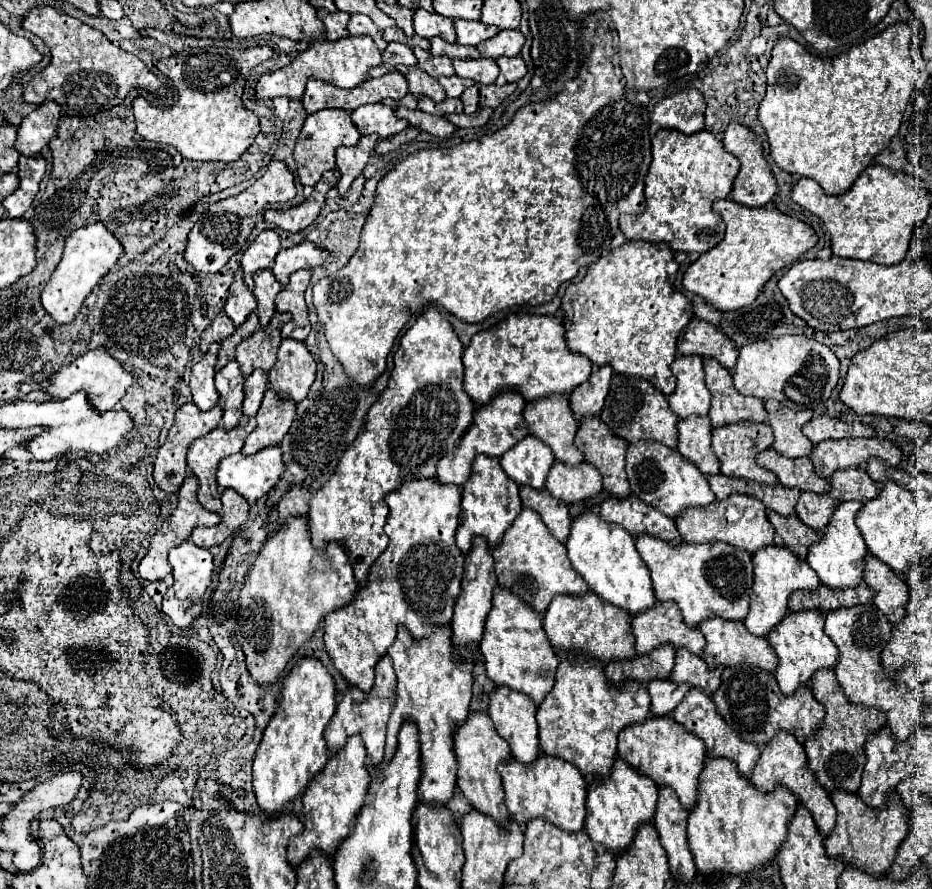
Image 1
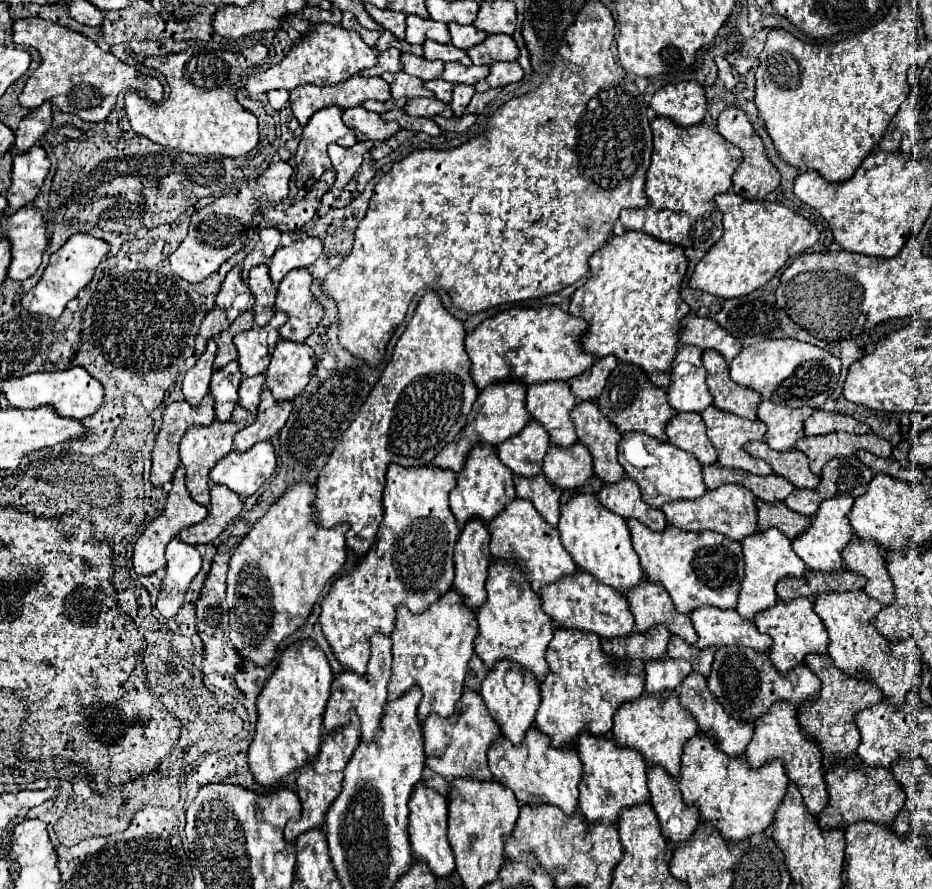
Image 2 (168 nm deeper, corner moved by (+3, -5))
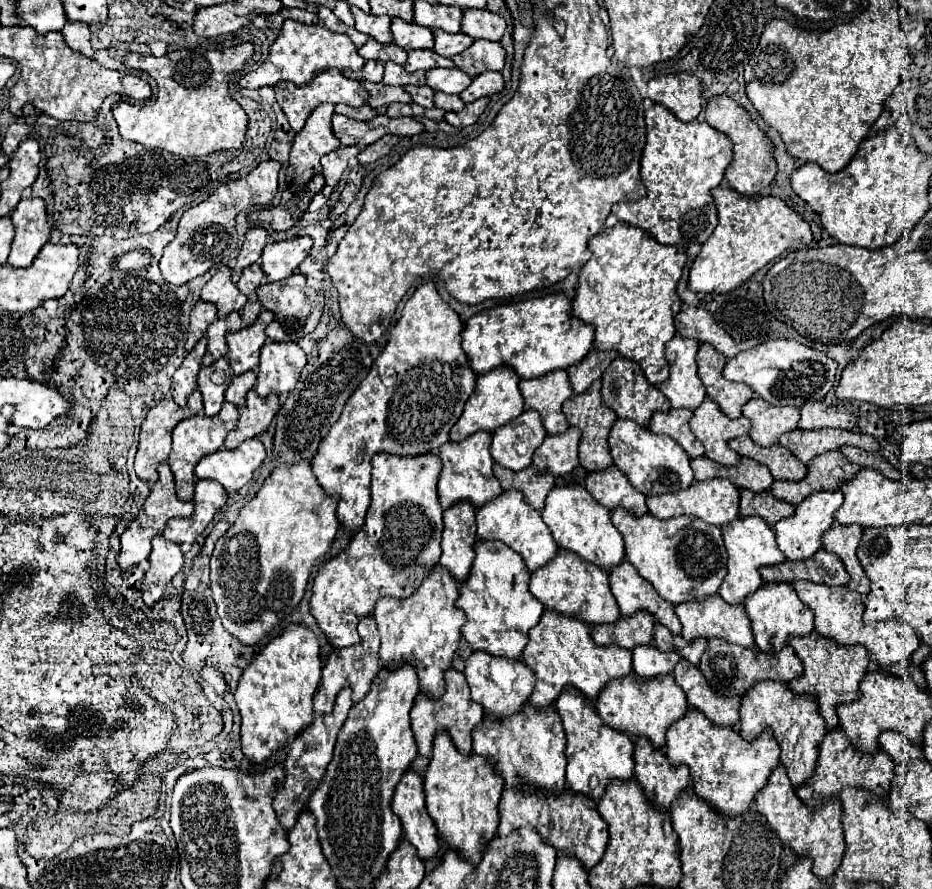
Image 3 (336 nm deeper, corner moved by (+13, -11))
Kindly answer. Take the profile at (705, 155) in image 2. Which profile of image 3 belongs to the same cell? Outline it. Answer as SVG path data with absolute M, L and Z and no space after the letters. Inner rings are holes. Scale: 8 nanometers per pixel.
M653 105L645 111L645 123L647 123L647 143L641 155L641 181L645 185L645 197L631 203L617 203L613 205L613 215L627 225L639 227L647 231L655 241L663 245L673 245L687 249L691 243L705 243L713 229L717 227L717 209L711 197L711 189L719 187L723 173L733 157L733 145L731 139L723 133L715 131L707 123L691 121L681 123L671 111L667 111L661 105Z

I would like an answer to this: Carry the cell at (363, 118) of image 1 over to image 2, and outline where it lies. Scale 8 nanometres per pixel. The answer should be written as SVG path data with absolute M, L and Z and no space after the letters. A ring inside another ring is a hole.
M363 107L345 109L343 123L357 135L359 141L385 141L401 129L397 121L385 123L377 113L371 113Z

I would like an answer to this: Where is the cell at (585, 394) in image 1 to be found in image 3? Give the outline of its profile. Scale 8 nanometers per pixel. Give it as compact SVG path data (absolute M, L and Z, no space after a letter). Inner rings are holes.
M591 351L577 367L569 367L567 375L571 381L571 387L575 393L583 393L591 387L593 381L597 381L603 371L611 365L611 361L617 357L615 351Z

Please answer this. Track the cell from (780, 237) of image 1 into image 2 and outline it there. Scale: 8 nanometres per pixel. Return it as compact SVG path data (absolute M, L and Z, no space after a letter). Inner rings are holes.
M735 191L721 193L715 201L723 211L723 237L697 263L689 281L691 289L707 291L723 299L743 297L765 285L791 255L805 253L819 239L817 227L783 203L747 201Z

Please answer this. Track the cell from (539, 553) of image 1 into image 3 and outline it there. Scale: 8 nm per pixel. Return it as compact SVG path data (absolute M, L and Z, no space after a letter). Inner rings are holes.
M517 489L503 491L501 497L493 499L493 503L487 503L481 511L477 511L477 537L481 541L501 541L507 547L515 549L523 557L529 573L545 567L559 551L549 527L541 519L541 513L523 503L523 495Z

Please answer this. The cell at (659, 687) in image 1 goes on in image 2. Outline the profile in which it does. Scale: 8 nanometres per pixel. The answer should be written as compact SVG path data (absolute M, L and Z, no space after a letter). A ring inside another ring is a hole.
M665 657L663 661L647 661L645 665L645 691L661 693L661 691L677 691L681 681L691 673L689 661L675 661Z

